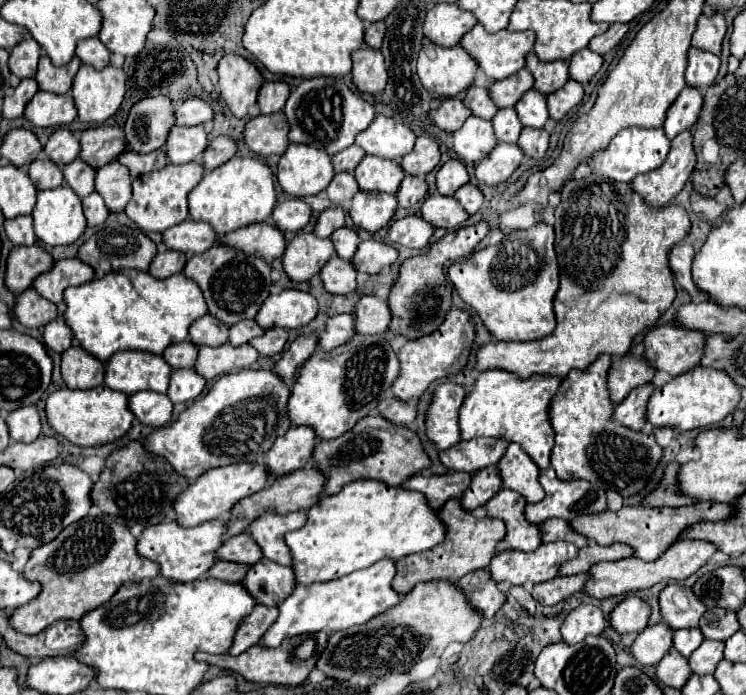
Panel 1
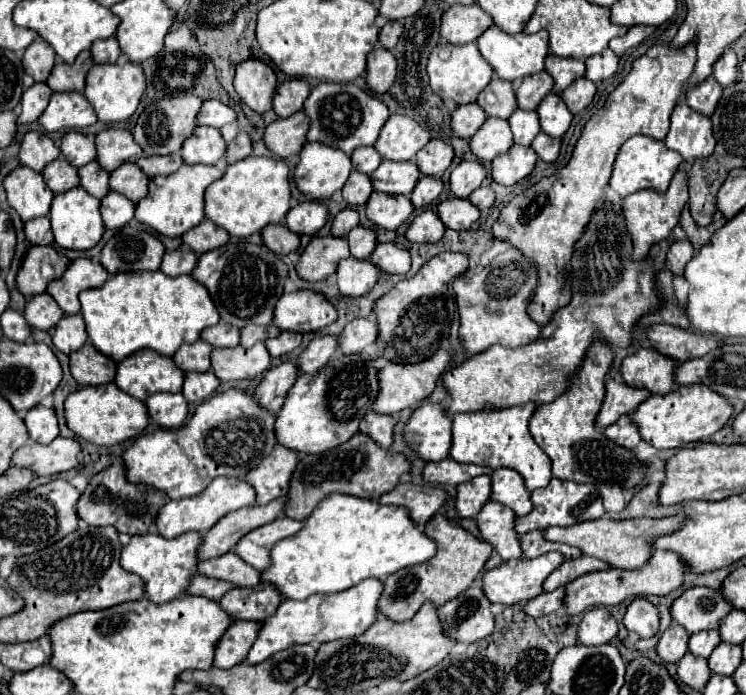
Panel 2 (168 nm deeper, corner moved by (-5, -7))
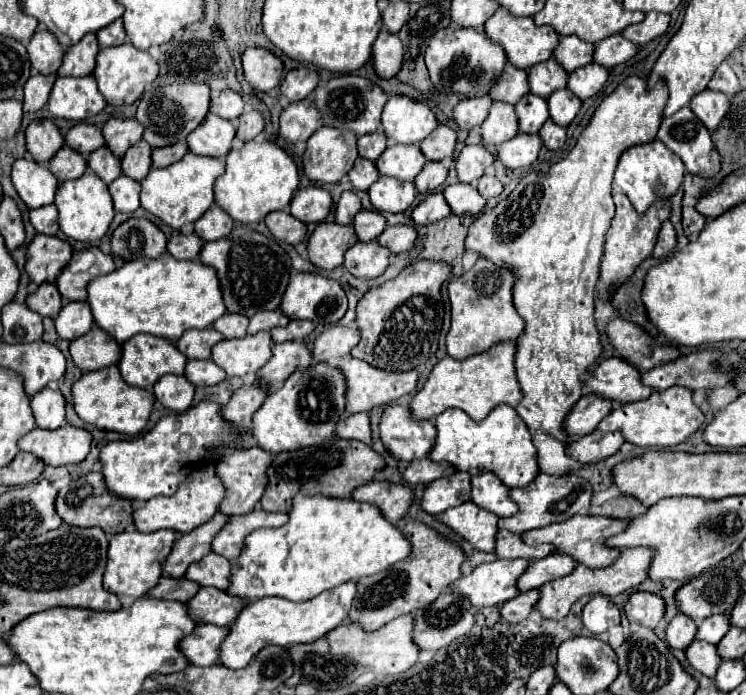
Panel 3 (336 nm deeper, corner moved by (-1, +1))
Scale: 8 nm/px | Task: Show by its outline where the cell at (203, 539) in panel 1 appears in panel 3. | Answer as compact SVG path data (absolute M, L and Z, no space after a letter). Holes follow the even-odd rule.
M171 529L155 531L155 533L139 533L139 531L123 531L111 537L109 553L107 553L107 567L103 575L103 585L107 591L115 595L129 595L129 597L145 597L161 579L161 563L171 553L177 533Z

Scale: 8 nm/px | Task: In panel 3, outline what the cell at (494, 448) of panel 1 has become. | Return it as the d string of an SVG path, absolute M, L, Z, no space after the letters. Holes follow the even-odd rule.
M427 457L425 459L415 459L411 461L405 469L403 469L403 479L405 483L409 485L417 485L417 483L431 483L433 479L437 477L443 477L443 475L449 475L453 473L453 467L451 465L441 465L441 463L435 463L435 461L429 461Z

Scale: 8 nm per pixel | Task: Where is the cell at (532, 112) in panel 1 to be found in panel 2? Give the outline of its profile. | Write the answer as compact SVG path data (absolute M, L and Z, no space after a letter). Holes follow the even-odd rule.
M549 93L541 101L541 105L537 107L537 115L541 121L541 131L549 137L563 137L563 133L569 129L573 119L563 99L555 93Z

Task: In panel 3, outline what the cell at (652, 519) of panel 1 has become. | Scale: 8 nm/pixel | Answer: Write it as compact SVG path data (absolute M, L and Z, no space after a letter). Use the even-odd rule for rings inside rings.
M577 515L571 517L569 521L563 521L561 525L547 525L545 529L533 529L529 533L523 533L521 539L527 541L527 545L541 545L541 543L551 543L555 549L559 549L563 555L573 557L579 565L585 565L589 569L601 569L609 567L617 555L619 549L607 549L605 541L611 535L621 533L627 527L627 521L619 519L609 519L609 517L591 517L591 515Z

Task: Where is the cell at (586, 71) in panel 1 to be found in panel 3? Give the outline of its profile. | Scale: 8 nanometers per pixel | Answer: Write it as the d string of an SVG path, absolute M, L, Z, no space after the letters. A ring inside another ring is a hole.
M611 35L611 37L607 37L595 45L595 59L593 61L611 69L615 65L629 61L639 51L641 51L641 47L631 43L629 39L625 39L621 35Z

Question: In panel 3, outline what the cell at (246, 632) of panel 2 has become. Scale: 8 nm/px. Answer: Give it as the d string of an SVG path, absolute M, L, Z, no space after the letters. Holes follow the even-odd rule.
M195 625L189 637L183 637L179 643L181 653L187 657L191 665L209 667L219 659L219 645L227 637L229 629L221 629L217 625Z

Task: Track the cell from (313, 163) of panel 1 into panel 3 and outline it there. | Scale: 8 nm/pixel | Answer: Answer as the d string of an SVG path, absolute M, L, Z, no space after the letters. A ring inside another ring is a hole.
M317 129L303 155L305 175L311 183L329 185L341 181L349 173L357 159L357 135L345 133L343 129Z

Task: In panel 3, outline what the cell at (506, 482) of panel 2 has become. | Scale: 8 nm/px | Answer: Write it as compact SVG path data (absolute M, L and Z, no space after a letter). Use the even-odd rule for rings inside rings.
M481 473L471 477L471 501L481 509L495 513L497 517L509 517L517 513L517 505L507 497L509 489L493 473Z

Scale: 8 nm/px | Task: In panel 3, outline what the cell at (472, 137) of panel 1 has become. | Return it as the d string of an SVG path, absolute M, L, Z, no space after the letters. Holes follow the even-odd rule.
M495 101L489 111L489 117L481 125L483 143L499 147L501 143L513 139L517 133L519 133L517 113L515 113L513 105L505 105L501 101Z

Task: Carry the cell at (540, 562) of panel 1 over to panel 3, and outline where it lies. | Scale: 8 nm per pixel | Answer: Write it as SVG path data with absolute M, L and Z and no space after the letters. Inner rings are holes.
M497 559L493 563L483 563L475 567L471 575L449 585L449 591L467 597L473 607L503 605L519 595L515 583L527 565L527 559Z

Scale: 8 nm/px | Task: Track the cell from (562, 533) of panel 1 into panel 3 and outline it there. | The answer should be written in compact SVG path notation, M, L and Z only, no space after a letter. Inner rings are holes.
M505 529L497 531L497 541L495 541L495 555L497 559L541 559L547 557L549 553L553 553L553 545L537 545L537 547L529 547L521 541L519 535L509 533Z

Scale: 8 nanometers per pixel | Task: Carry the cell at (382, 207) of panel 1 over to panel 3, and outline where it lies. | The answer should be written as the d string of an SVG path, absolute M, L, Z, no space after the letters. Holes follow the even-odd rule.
M379 177L379 181L369 189L369 197L373 205L381 213L403 213L411 207L417 197L417 189L413 181L397 181L395 177Z

